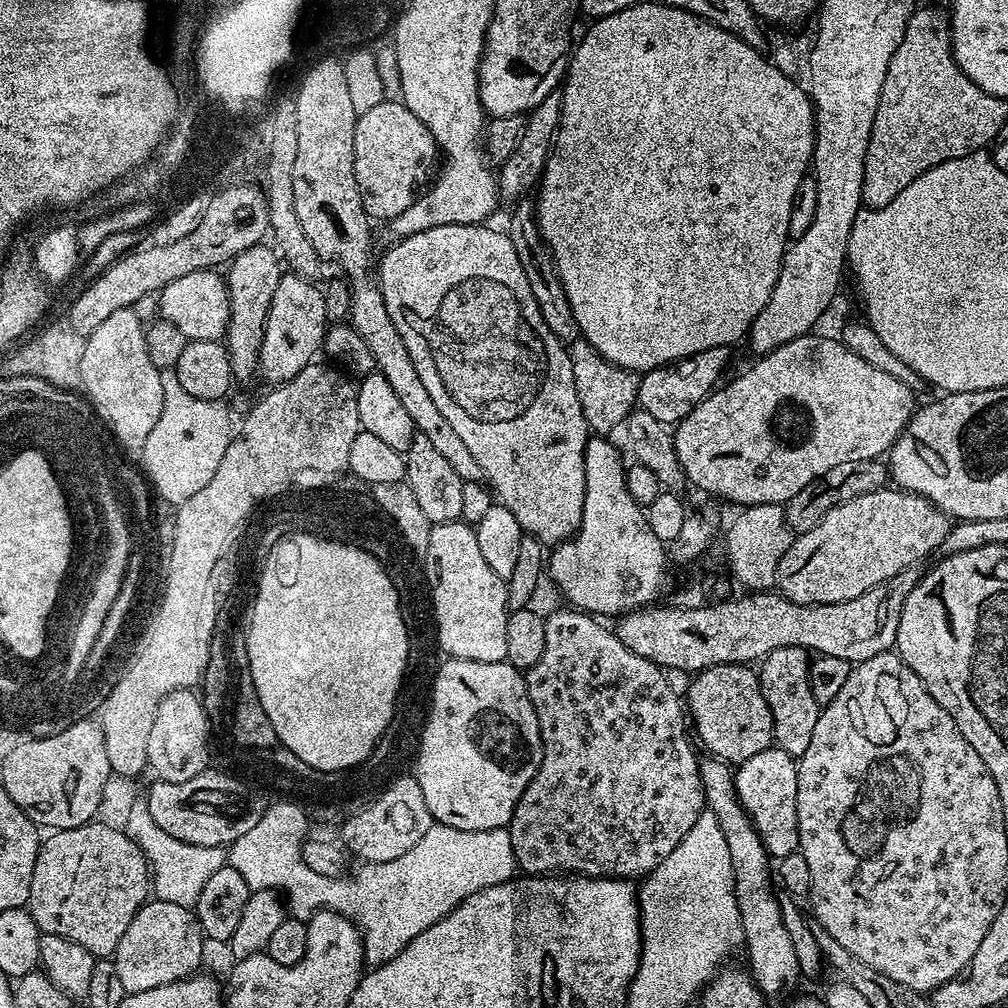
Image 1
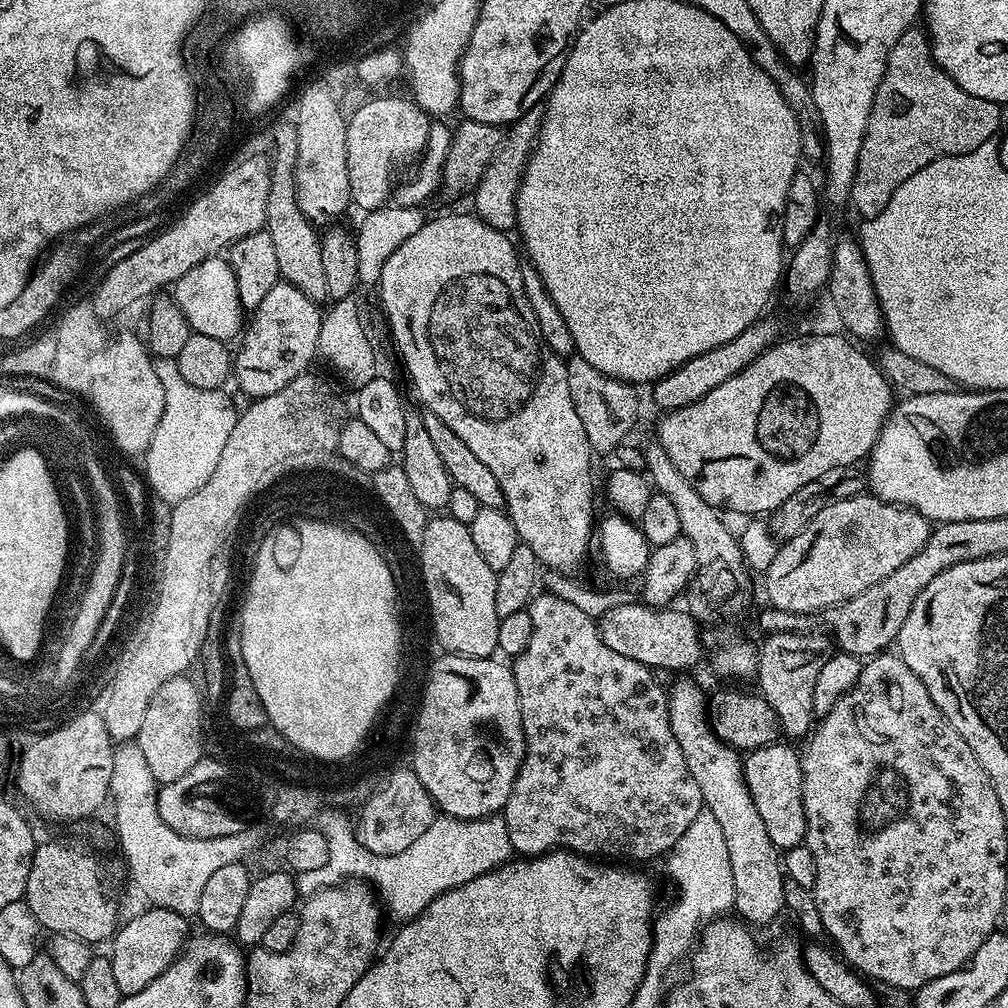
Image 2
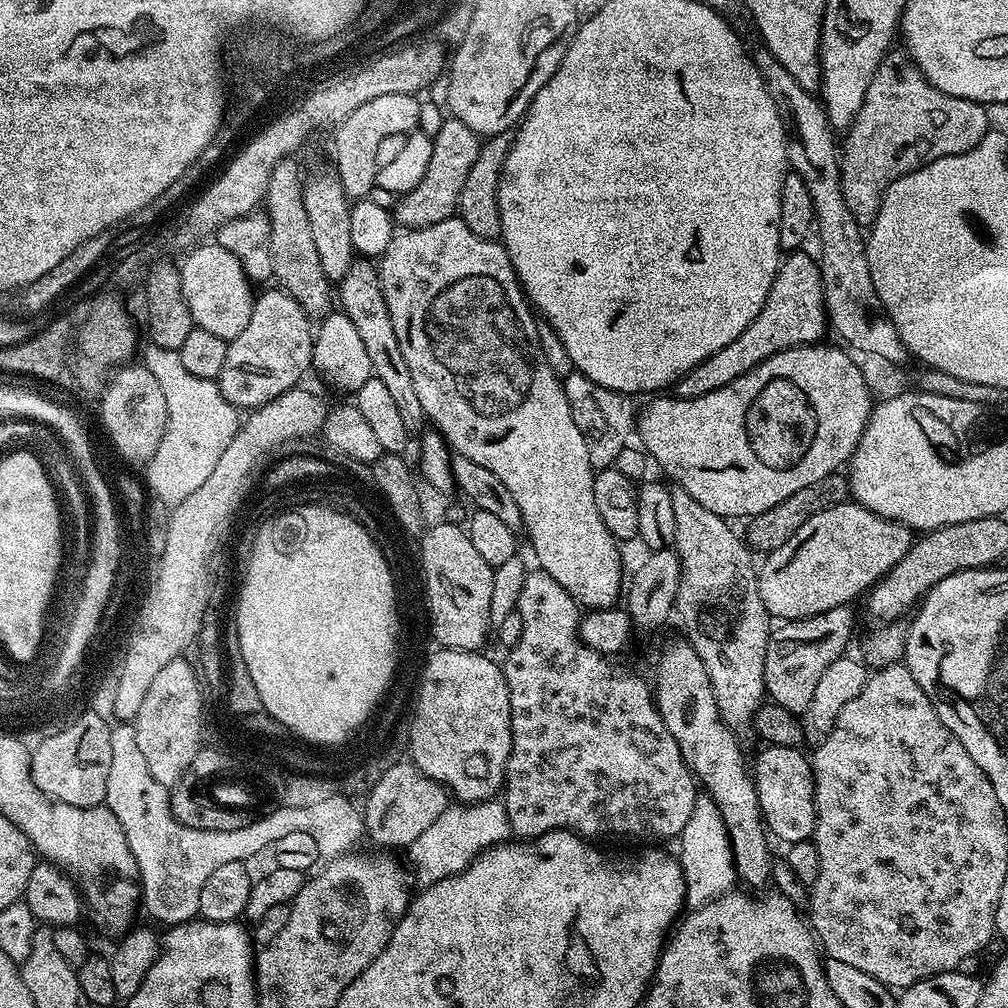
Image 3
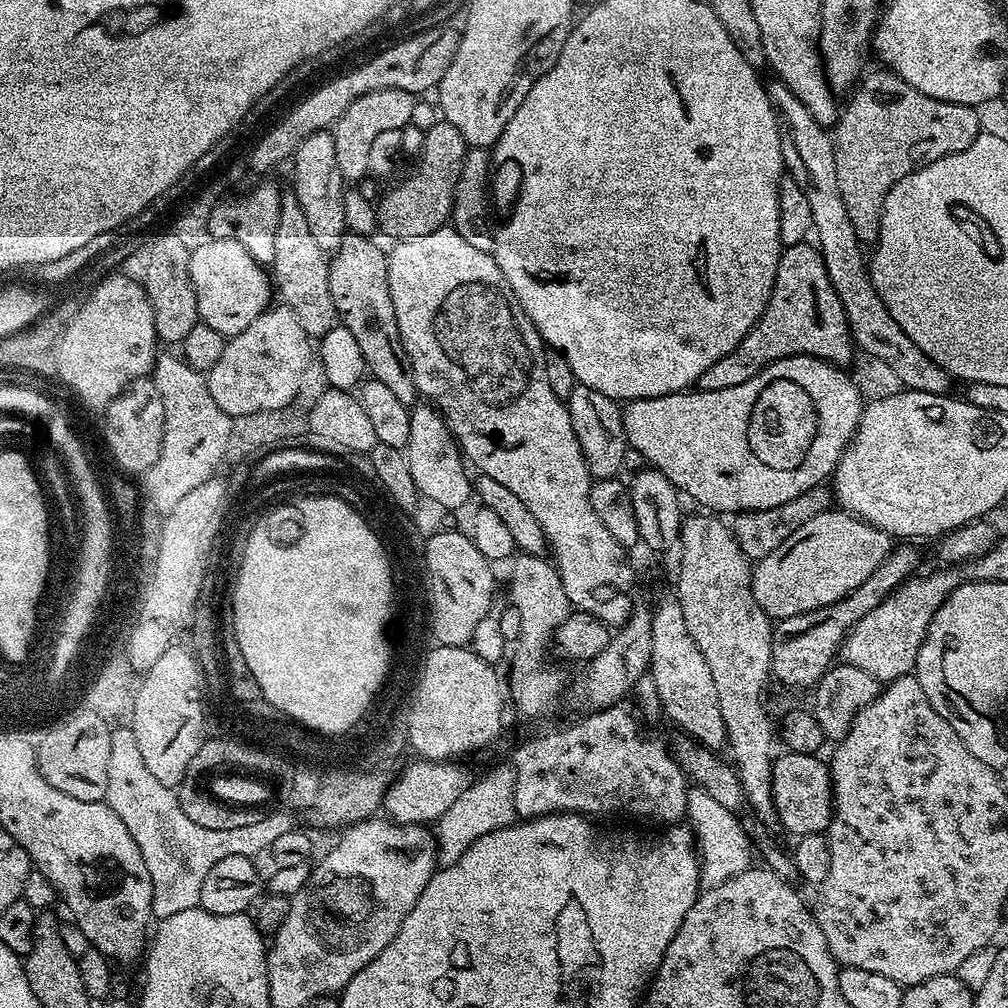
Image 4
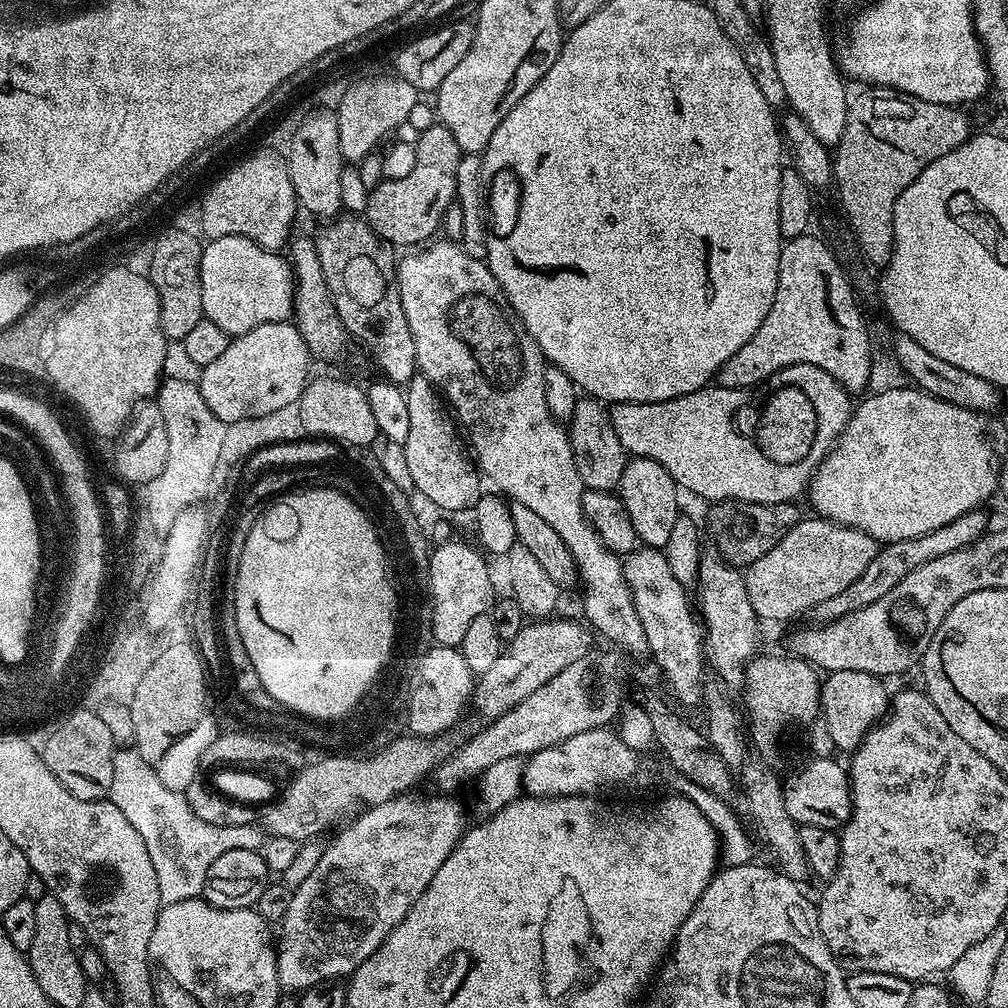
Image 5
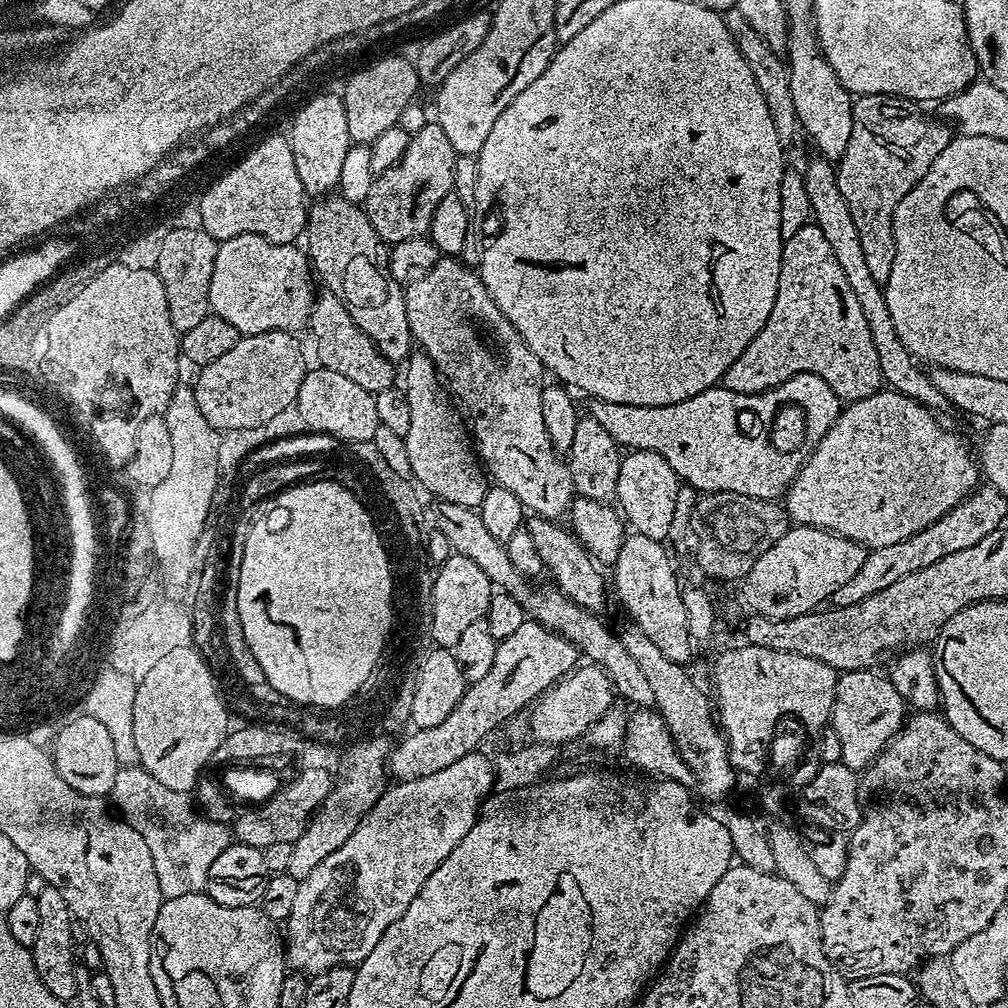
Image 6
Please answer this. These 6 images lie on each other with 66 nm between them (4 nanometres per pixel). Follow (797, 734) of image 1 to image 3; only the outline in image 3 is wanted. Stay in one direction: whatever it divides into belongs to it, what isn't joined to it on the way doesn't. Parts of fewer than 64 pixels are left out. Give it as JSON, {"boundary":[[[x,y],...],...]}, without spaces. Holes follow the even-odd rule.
{"boundary":[[[847,604],[834,610],[826,610],[805,620],[790,620],[773,627],[768,634],[766,646],[766,674],[764,691],[773,704],[795,714],[807,713],[810,698],[822,678],[822,673],[839,656],[849,651],[852,630],[856,626],[856,616]]]}

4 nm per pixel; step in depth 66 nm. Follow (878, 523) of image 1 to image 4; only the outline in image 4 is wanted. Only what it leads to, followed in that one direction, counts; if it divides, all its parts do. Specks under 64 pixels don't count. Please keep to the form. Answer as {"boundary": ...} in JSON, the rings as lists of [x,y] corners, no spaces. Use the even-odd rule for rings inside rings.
{"boundary":[[[829,510],[814,514],[778,550],[770,550],[766,558],[755,561],[751,569],[754,599],[773,621],[830,606],[838,598],[846,598],[850,590],[858,590],[892,553],[893,547],[893,537],[888,533],[848,512]]]}

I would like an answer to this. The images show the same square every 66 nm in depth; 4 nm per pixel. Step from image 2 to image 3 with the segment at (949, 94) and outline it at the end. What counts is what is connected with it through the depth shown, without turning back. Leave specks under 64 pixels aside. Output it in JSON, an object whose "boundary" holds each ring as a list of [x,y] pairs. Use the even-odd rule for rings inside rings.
{"boundary":[[[889,51],[878,66],[874,78],[870,78],[870,86],[866,90],[862,110],[858,110],[854,122],[843,133],[842,147],[838,152],[842,198],[850,214],[854,214],[854,218],[861,226],[870,226],[876,221],[886,190],[895,180],[938,158],[962,154],[978,146],[978,142],[982,142],[984,135],[990,131],[988,112],[989,109],[978,102],[942,94],[942,90],[930,86],[928,79],[917,70],[916,63],[908,57],[907,52]]]}

